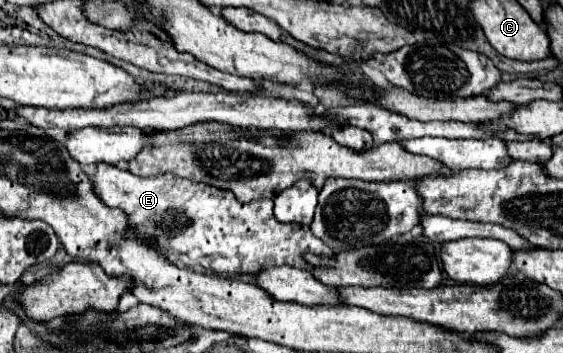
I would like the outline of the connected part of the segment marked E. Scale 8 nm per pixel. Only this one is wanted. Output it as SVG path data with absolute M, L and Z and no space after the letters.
M98 163L96 173L92 177L94 193L106 203L108 207L118 207L128 217L128 227L140 237L142 241L148 241L152 245L152 239L156 241L156 247L160 247L162 255L174 263L174 265L188 265L188 267L204 267L212 271L226 271L232 275L254 275L264 267L298 267L298 269L310 269L306 261L302 261L302 253L312 251L318 255L332 253L318 237L310 233L310 247L304 241L304 227L294 223L278 223L274 217L273 201L271 199L258 199L250 203L240 203L230 191L214 189L210 185L202 185L190 179L176 177L174 173L162 173L152 177L134 177L128 171L122 171L116 165Z

